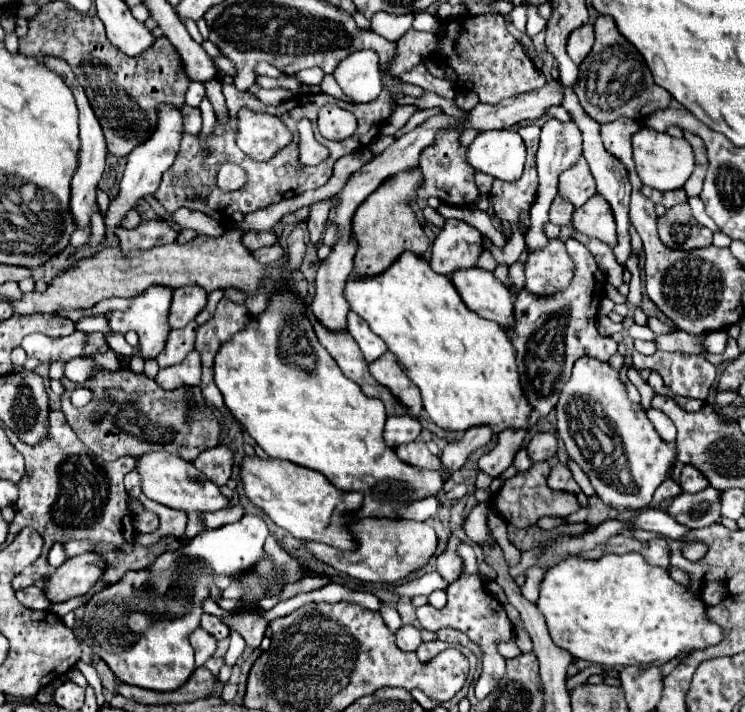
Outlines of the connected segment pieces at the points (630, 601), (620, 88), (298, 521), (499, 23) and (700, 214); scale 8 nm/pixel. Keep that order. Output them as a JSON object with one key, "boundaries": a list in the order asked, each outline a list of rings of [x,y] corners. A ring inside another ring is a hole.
{"boundaries":[[[[636,552],[604,554],[596,560],[570,556],[550,566],[540,584],[540,598],[536,606],[544,614],[548,632],[556,646],[568,650],[574,658],[606,668],[624,668],[632,664],[650,666],[658,662],[666,664],[680,652],[706,648],[722,640],[720,628],[706,620],[704,602],[688,594],[678,582],[674,582],[668,576],[666,568],[646,564],[646,560]]],[[[610,16],[596,18],[594,36],[596,36],[594,48],[586,56],[586,60],[580,64],[580,74],[578,74],[578,84],[576,84],[576,94],[580,98],[580,104],[588,112],[590,118],[594,118],[598,124],[606,124],[610,120],[616,120],[618,116],[644,120],[650,112],[670,106],[670,100],[672,100],[670,92],[654,84],[644,58],[618,32]],[[586,86],[588,86],[588,94],[586,94]]],[[[244,456],[240,464],[240,478],[246,498],[294,538],[324,542],[342,550],[354,548],[354,540],[350,540],[350,532],[346,532],[348,520],[344,518],[344,512],[354,512],[360,508],[360,492],[342,492],[334,488],[320,472],[278,458]]],[[[484,14],[440,22],[436,28],[436,36],[440,44],[440,56],[448,56],[448,60],[444,62],[448,62],[448,66],[452,66],[458,74],[458,86],[472,88],[484,104],[498,104],[504,98],[512,98],[522,92],[546,86],[546,76],[534,70],[532,60],[524,54],[520,42],[508,32],[504,16],[500,14]]],[[[688,198],[688,204],[690,204],[690,208],[692,208],[694,218],[696,218],[700,224],[704,224],[706,228],[710,228],[712,232],[716,232],[716,230],[718,230],[718,226],[712,222],[712,218],[704,212],[704,204],[702,204],[702,200],[700,200],[700,198]]]]}

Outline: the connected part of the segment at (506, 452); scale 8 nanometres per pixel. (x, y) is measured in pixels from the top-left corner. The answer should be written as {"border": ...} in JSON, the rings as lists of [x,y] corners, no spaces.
{"border":[[[506,428],[506,430],[502,430],[498,434],[494,448],[478,460],[478,468],[488,472],[492,478],[500,476],[512,464],[512,458],[522,448],[522,442],[524,442],[528,432],[530,432],[530,428],[518,428],[518,430]]]}

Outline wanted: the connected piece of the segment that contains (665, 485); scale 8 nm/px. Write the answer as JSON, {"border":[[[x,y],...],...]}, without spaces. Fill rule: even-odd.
{"border":[[[668,478],[668,480],[664,480],[658,488],[656,488],[656,492],[654,492],[654,502],[662,502],[662,500],[668,500],[668,498],[674,498],[674,496],[678,496],[682,492],[682,488],[672,480],[672,478]]]}

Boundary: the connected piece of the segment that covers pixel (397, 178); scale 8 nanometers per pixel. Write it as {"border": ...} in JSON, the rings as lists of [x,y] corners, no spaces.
{"border":[[[416,168],[398,172],[384,180],[378,190],[370,198],[366,198],[354,218],[352,218],[352,230],[358,240],[358,252],[354,258],[354,272],[356,274],[378,274],[384,272],[402,252],[410,250],[414,254],[424,254],[428,248],[428,238],[422,232],[422,226],[412,210],[412,200],[418,198],[418,188],[422,186],[424,178],[422,172]]]}

